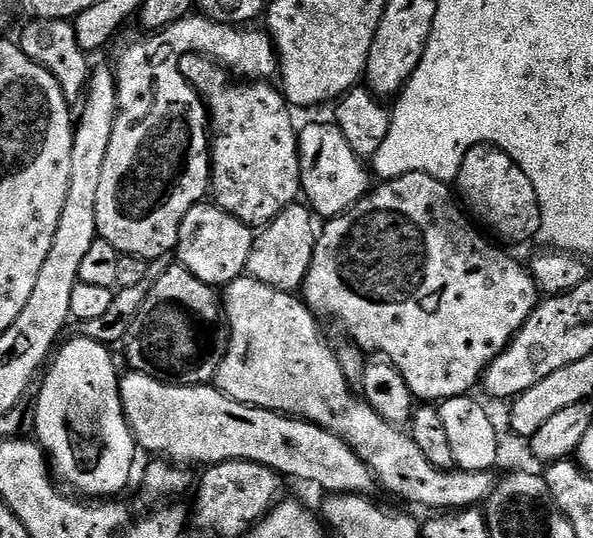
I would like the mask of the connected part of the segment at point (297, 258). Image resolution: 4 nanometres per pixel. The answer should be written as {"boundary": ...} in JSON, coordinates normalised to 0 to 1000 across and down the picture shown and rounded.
{"boundary":[[[497,377],[487,381],[465,409],[455,413],[454,418],[447,420],[430,439],[425,474],[415,491],[420,513],[430,515],[438,526],[455,530],[460,537],[481,537],[484,541],[508,539],[509,526],[516,520],[516,513],[523,502],[526,474],[530,472],[530,452],[533,446],[533,418],[530,426],[530,411],[533,413],[531,398],[514,379]]]}

